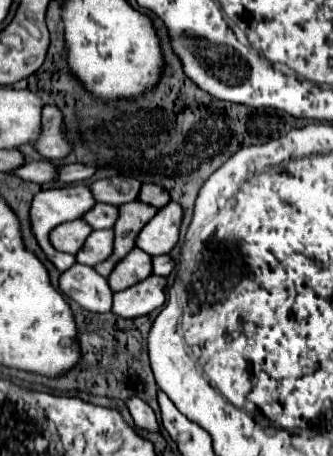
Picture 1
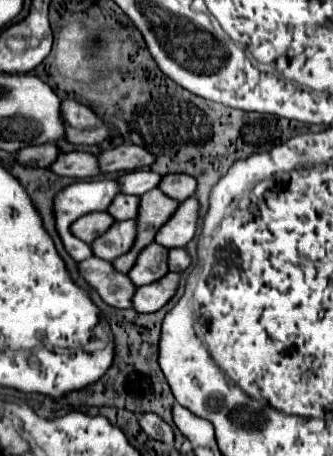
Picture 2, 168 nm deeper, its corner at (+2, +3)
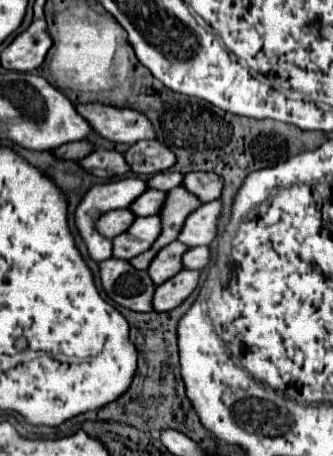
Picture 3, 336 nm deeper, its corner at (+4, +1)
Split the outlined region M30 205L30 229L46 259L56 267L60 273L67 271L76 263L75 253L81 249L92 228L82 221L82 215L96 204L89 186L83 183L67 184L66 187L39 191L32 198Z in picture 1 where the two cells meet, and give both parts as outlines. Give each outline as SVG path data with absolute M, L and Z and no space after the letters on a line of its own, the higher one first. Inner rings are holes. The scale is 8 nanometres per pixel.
M83 183L79 184L67 184L66 187L56 187L56 189L46 189L45 191L39 191L32 198L32 205L30 205L30 229L40 249L42 249L46 259L56 267L60 273L67 271L70 267L73 267L76 263L75 255L71 253L61 252L54 249L54 246L50 244L49 233L62 223L81 219L82 215L86 214L89 209L96 204L96 200L93 199L89 186Z
M76 219L57 225L49 233L49 241L57 251L75 255L84 245L90 233L92 233L92 228L87 226L86 222L82 221L82 219Z

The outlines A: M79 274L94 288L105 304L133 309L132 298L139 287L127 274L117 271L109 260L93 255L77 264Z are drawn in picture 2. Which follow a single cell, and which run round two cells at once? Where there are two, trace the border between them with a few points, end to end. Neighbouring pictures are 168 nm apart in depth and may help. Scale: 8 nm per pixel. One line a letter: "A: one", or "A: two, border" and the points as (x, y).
A: one

